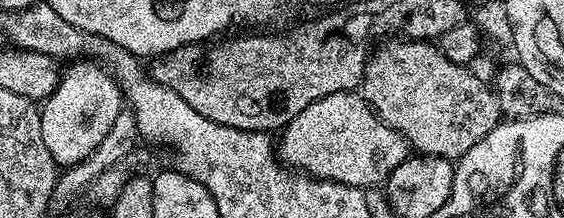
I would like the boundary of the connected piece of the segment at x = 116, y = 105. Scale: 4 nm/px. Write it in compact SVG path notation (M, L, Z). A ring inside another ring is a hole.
M74 60L67 66L70 67L65 67L56 89L40 106L44 144L48 144L48 152L62 168L84 160L108 136L108 128L112 128L116 116L124 109L121 88L110 70L94 60Z

